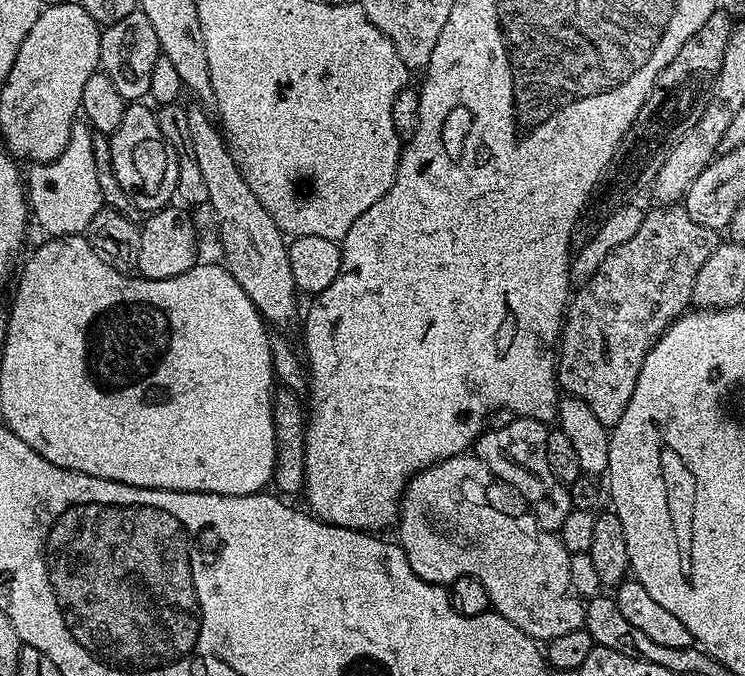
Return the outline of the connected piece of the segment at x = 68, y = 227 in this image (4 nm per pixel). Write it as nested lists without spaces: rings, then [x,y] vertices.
[[[82,122],[72,125],[71,140],[58,159],[49,164],[31,165],[26,174],[26,195],[33,219],[46,232],[45,235],[73,236],[85,233],[90,219],[103,207],[98,187],[91,129]]]

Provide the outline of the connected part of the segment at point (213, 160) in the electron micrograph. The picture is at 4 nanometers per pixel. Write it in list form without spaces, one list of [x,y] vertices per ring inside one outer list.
[[[199,106],[188,108],[186,126],[190,130],[190,146],[194,146],[194,158],[198,158],[198,170],[206,182],[207,207],[216,215],[216,228],[220,231],[220,248],[224,251],[222,263],[228,273],[242,286],[246,298],[273,329],[284,330],[296,320],[298,293],[294,274],[290,270],[288,244],[285,233],[280,231],[275,218],[258,202],[247,177],[236,163],[221,129],[207,111]]]

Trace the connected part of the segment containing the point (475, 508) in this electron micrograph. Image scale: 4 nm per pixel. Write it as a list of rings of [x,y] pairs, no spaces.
[[[461,454],[451,456],[445,460],[439,460],[437,464],[431,464],[429,468],[424,468],[420,472],[417,472],[404,485],[404,495],[400,502],[400,514],[398,517],[398,529],[400,528],[398,543],[403,548],[410,566],[414,570],[414,574],[418,574],[428,584],[437,586],[451,586],[455,580],[463,576],[478,578],[478,582],[482,582],[482,586],[486,586],[489,605],[499,612],[500,615],[505,616],[511,624],[518,626],[518,630],[522,630],[537,642],[547,642],[560,637],[561,634],[570,634],[570,630],[578,630],[584,627],[585,601],[572,591],[572,583],[570,582],[570,562],[572,561],[572,556],[570,552],[564,549],[563,542],[559,540],[561,537],[545,531],[541,531],[539,533],[540,537],[536,537],[534,533],[527,532],[510,513],[503,512],[502,509],[495,508],[492,504],[487,504],[484,501],[484,484],[482,481],[476,480],[476,476],[485,475],[485,472],[484,463],[478,457],[474,454]]]

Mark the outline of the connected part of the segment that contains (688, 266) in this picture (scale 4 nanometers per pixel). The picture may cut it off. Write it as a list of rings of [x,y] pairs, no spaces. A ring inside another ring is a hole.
[[[656,206],[653,207],[653,209],[652,213],[649,211],[647,215],[645,215],[644,221],[640,225],[638,232],[634,235],[634,238],[627,239],[626,242],[623,242],[623,244],[612,250],[610,254],[607,254],[606,260],[602,262],[593,276],[584,283],[581,283],[579,287],[571,293],[570,299],[566,305],[564,323],[560,329],[558,363],[556,366],[556,378],[559,387],[563,389],[567,395],[576,396],[582,402],[586,402],[586,406],[590,406],[590,410],[596,415],[598,422],[602,422],[602,426],[606,426],[610,430],[616,425],[618,418],[622,418],[622,414],[626,414],[626,406],[630,402],[630,394],[634,394],[634,386],[638,382],[638,374],[642,370],[642,362],[646,358],[646,354],[656,345],[656,339],[658,339],[675,320],[680,319],[685,312],[689,311],[690,305],[692,304],[694,282],[698,278],[698,270],[702,270],[702,262],[706,262],[706,258],[710,258],[710,254],[714,254],[714,250],[718,243],[718,232],[694,222],[694,219],[690,218],[683,206]]]

